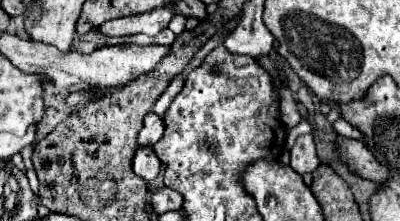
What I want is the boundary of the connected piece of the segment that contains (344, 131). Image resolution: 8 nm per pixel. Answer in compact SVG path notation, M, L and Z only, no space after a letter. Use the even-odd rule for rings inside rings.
M342 118L338 119L332 126L338 135L349 139L356 139L357 141L362 141L362 143L366 144L362 133Z

